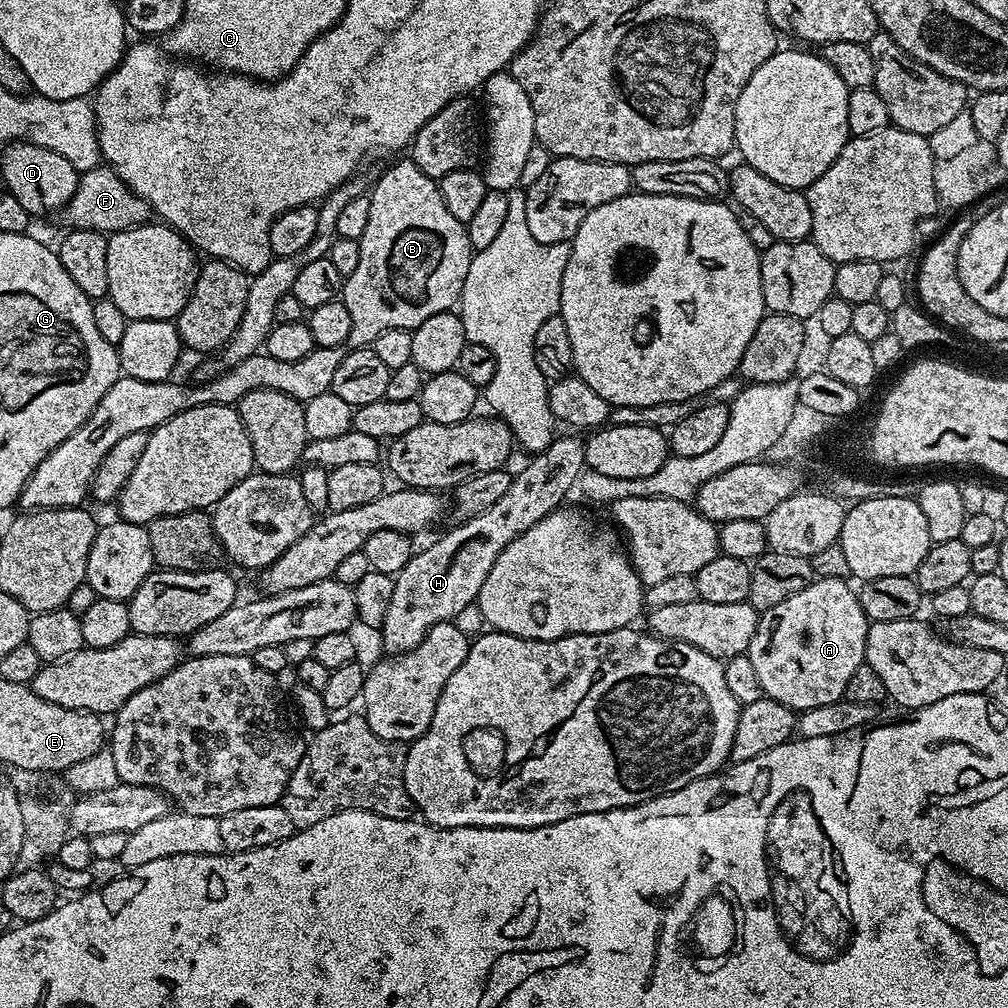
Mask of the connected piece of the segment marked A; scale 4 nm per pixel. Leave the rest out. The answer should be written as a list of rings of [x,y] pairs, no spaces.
[[[817,578],[812,581],[810,586],[806,586],[806,590],[798,590],[798,594],[786,598],[786,602],[778,602],[778,606],[774,606],[762,613],[746,655],[750,658],[750,662],[754,662],[754,670],[758,673],[758,680],[762,682],[762,690],[767,699],[782,702],[787,708],[793,710],[805,710],[818,707],[819,704],[838,702],[843,697],[846,690],[846,682],[850,682],[850,674],[854,674],[854,670],[858,670],[858,666],[865,663],[864,651],[866,650],[868,625],[870,623],[867,614],[864,613],[860,605],[857,589],[855,587],[851,588],[848,583],[847,579],[826,578],[821,580]]]

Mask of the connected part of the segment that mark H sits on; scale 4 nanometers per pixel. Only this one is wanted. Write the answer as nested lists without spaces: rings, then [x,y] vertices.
[[[562,436],[555,437],[546,451],[531,457],[524,470],[513,475],[509,489],[498,502],[483,514],[459,523],[424,550],[413,553],[410,562],[396,574],[394,595],[380,627],[387,653],[408,652],[434,625],[454,620],[466,606],[475,603],[498,554],[518,534],[561,507],[586,468],[585,441]]]

